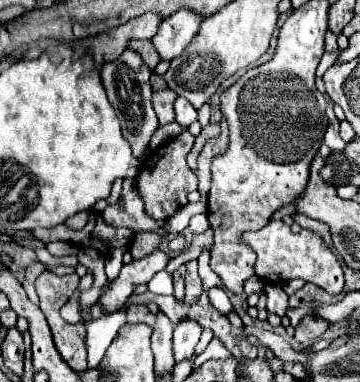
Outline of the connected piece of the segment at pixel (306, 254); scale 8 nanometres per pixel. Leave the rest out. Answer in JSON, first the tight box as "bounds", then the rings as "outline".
{"bounds":[243,220,343,296],"outline":[[[271,220],[265,228],[245,234],[243,240],[257,252],[255,274],[261,280],[281,284],[281,282],[293,280],[293,278],[301,278],[305,282],[317,284],[319,288],[327,290],[331,296],[335,296],[343,290],[341,264],[337,262],[335,254],[323,244],[323,240],[317,234],[313,234],[309,230],[301,230],[295,234],[285,222]]]}

